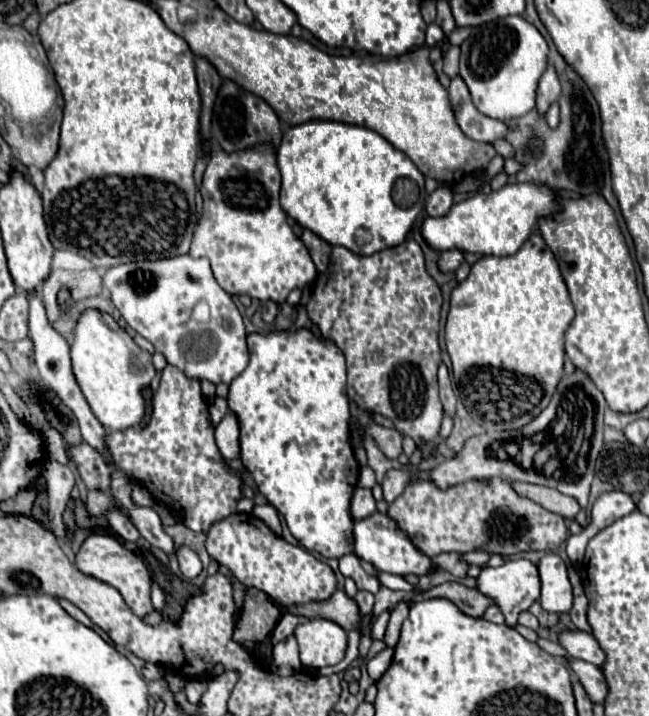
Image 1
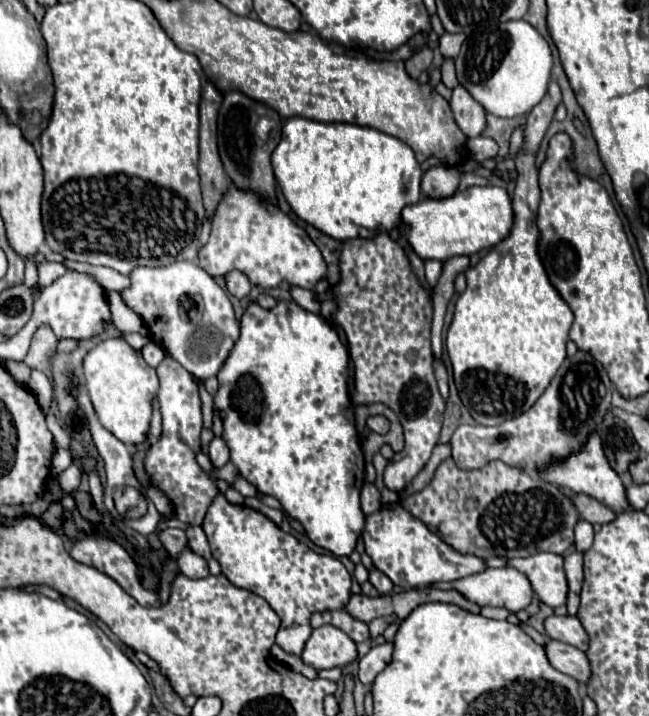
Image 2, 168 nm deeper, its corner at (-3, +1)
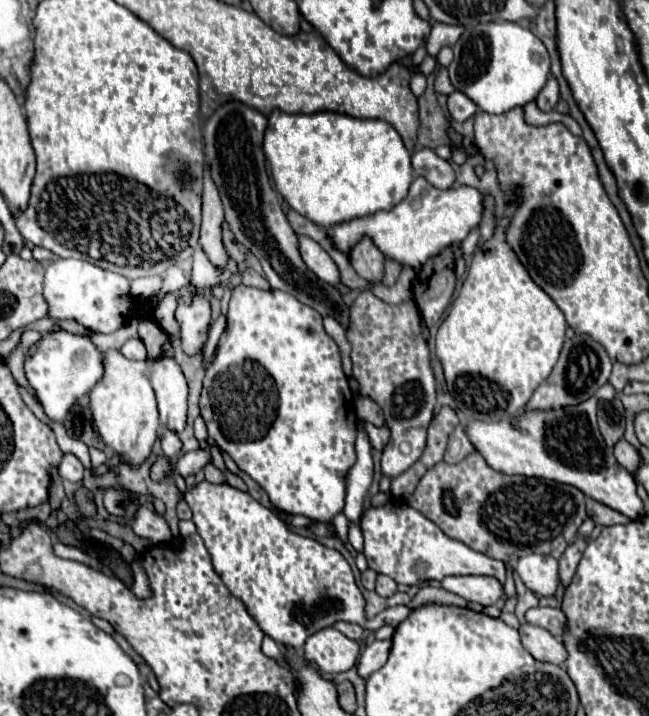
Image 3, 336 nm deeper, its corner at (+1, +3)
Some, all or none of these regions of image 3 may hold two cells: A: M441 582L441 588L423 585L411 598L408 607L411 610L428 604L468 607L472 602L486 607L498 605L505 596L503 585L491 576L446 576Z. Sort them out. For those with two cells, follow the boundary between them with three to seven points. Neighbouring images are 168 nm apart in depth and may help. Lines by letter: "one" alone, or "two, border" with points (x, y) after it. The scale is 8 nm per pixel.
A: two, border (441, 588), (443, 587), (469, 602)

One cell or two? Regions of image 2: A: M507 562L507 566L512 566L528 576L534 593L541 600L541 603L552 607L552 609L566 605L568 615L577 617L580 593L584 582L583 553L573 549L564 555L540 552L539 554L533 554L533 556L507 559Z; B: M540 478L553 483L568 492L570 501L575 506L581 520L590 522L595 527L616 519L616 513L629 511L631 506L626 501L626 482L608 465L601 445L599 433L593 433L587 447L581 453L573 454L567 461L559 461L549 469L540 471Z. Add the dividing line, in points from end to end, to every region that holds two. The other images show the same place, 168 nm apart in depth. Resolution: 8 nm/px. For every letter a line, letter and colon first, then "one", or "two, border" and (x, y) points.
A: two, border (564, 555), (562, 559), (567, 581), (566, 604)
B: two, border (568, 492), (587, 493), (617, 512)

